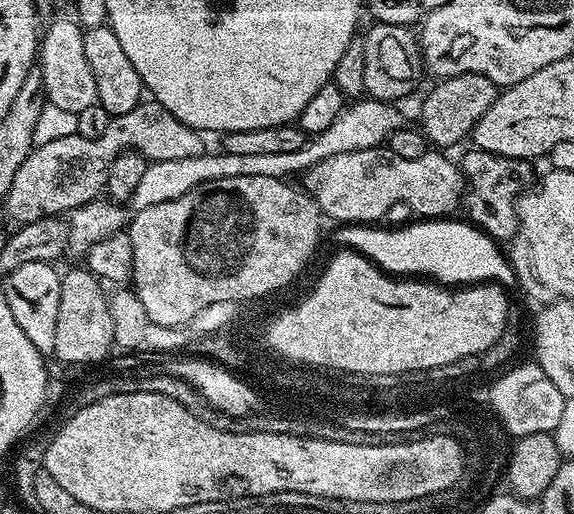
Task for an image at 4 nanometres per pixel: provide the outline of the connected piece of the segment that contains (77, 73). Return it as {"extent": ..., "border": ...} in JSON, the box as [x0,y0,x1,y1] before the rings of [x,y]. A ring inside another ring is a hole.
{"extent":[37,16,97,113],"border":[[[74,16],[59,17],[44,28],[37,50],[37,68],[43,80],[43,96],[46,104],[62,107],[64,111],[80,113],[97,102],[97,83],[93,83],[93,71],[85,60],[84,28]]]}

